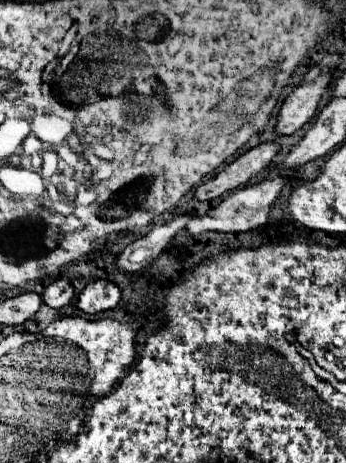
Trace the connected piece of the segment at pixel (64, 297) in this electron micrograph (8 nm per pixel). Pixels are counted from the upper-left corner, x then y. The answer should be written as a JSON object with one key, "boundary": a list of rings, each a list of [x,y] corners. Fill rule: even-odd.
{"boundary":[[[58,279],[46,287],[42,301],[54,309],[60,309],[60,307],[68,305],[72,297],[74,297],[74,287],[66,279]]]}

